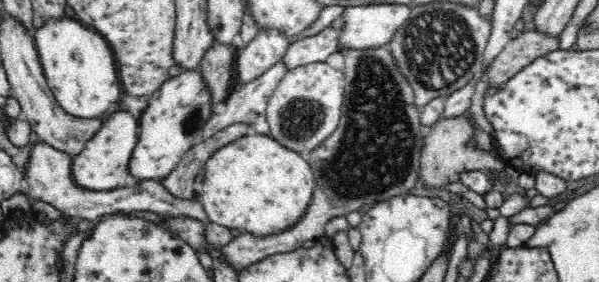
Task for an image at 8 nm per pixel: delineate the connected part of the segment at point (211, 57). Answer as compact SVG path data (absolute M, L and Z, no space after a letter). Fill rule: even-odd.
M215 41L205 52L199 64L200 73L208 86L213 109L228 97L227 88L233 76L233 62L236 60L238 44L223 44Z

